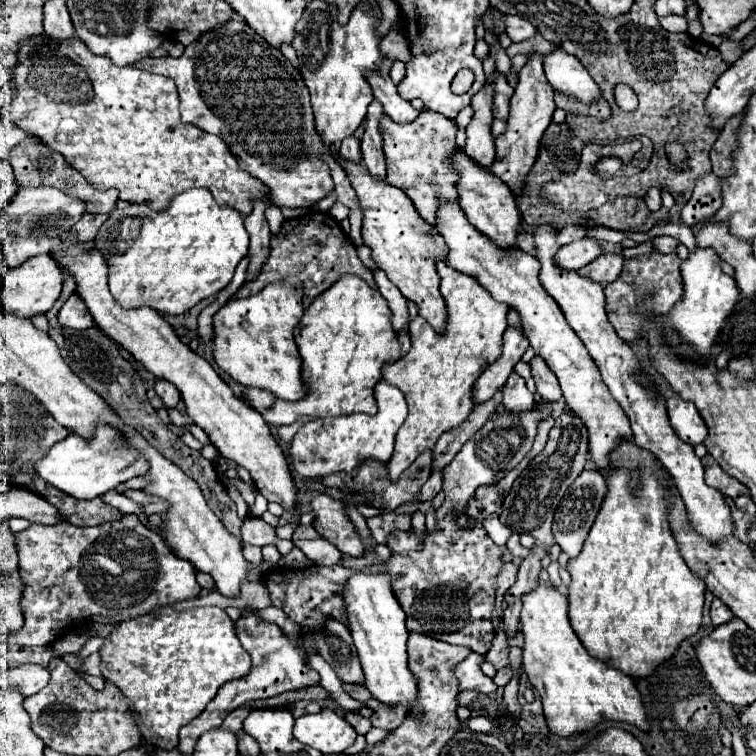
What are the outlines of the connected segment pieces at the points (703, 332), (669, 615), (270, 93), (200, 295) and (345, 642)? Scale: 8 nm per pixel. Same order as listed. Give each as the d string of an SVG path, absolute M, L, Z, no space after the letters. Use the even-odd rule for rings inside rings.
M697 248L697 252L689 254L689 258L683 260L681 264L681 274L683 274L683 300L675 304L675 308L669 312L669 320L689 346L693 346L701 356L709 356L717 332L721 330L725 318L729 316L731 308L737 302L739 296L737 284L731 276L723 274L721 258L711 248L707 250Z
M623 442L611 454L611 464L613 470L607 476L609 490L601 512L597 514L583 550L567 564L567 572L571 574L571 584L567 586L569 620L577 638L593 658L601 658L605 664L629 674L631 678L647 678L653 674L659 662L663 664L667 658L673 658L681 640L699 630L705 584L683 562L677 542L669 530L669 474L665 470L655 472L657 458L651 452L637 448L637 444ZM635 470L641 470L639 490L629 488L629 480Z
M231 18L229 22L201 34L201 38L187 46L179 58L149 56L143 58L143 62L137 62L135 68L175 80L181 98L181 120L197 126L199 130L221 136L237 156L239 166L269 188L269 202L273 206L307 208L317 204L333 190L331 170L317 156L323 152L323 144L315 132L309 90L301 72L293 68L279 48L265 42L265 38L261 38L243 18Z
M193 188L173 198L167 212L151 212L145 204L131 204L123 210L115 208L99 228L91 248L99 250L109 264L109 290L121 308L147 306L159 314L179 316L231 282L237 264L247 256L249 234L237 210L219 206L209 190Z
M327 620L325 628L317 630L315 642L319 654L331 664L337 678L347 684L363 684L363 670L357 658L355 644L351 640L345 624L337 620Z

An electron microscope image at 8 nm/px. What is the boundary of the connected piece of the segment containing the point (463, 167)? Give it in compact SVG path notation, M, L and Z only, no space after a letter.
M463 150L455 152L451 156L453 166L459 170L459 204L461 210L465 212L465 216L469 218L469 222L485 236L491 238L491 242L495 246L499 246L501 250L511 250L517 248L517 234L521 232L521 212L515 204L515 196L509 190L509 186L501 184L501 180L497 180L487 168L477 166L467 154L463 154Z

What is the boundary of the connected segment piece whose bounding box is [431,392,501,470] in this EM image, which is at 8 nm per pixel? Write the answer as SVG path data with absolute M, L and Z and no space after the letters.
M497 392L493 396L493 400L483 402L477 408L473 408L473 412L469 414L469 418L461 426L445 432L439 438L439 442L437 442L435 450L433 450L431 468L433 470L443 470L455 458L455 454L463 448L463 444L487 422L487 418L493 414L493 410L499 406L499 402L501 402L501 392Z

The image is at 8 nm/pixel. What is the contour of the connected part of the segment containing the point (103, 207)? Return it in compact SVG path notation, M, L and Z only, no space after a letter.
M23 140L23 142L15 144L9 152L9 162L13 166L17 186L21 186L21 188L55 186L55 188L63 190L65 194L83 200L87 206L87 212L91 212L91 214L109 214L109 210L115 208L115 202L119 198L117 190L97 190L95 186L91 186L79 170L75 170L65 158L61 158L59 152L49 150L49 146L41 140Z

